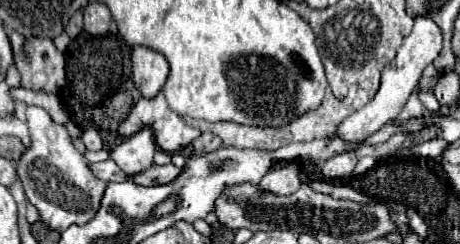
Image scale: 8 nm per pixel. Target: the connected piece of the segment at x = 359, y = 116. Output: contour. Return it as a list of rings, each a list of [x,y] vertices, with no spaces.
[[[417,16],[413,30],[403,40],[403,46],[399,48],[395,60],[389,66],[385,66],[383,78],[381,78],[381,88],[375,94],[375,98],[367,106],[363,106],[363,110],[357,110],[349,118],[345,118],[339,124],[337,136],[347,138],[351,142],[357,142],[357,140],[367,138],[367,134],[373,134],[375,130],[379,130],[379,126],[387,124],[391,118],[397,118],[399,112],[401,112],[401,108],[405,106],[409,94],[419,84],[419,78],[421,78],[423,68],[437,58],[439,50],[441,50],[441,32],[439,32],[439,26],[429,16]]]

